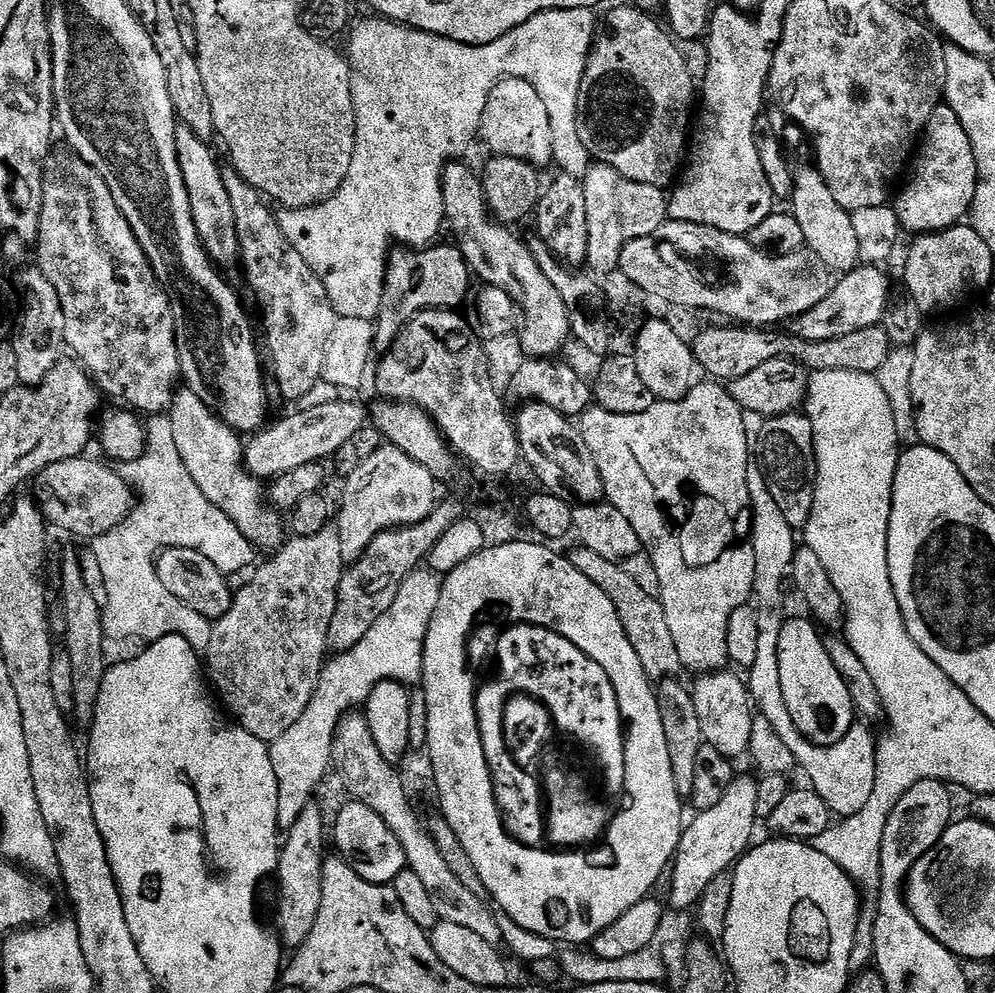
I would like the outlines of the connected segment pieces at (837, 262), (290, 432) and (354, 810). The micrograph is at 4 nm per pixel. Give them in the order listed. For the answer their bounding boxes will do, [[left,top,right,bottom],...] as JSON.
[[790,167,860,274],[243,400,366,482],[336,799,405,885]]

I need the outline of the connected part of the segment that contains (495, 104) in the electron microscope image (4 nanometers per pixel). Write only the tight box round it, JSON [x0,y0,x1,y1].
[478,78,553,166]

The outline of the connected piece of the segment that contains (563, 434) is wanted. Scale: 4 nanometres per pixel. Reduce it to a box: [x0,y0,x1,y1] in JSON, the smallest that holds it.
[515,402,605,505]

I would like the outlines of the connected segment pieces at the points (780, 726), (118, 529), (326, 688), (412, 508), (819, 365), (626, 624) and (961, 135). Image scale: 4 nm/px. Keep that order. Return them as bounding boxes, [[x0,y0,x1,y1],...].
[[746,467,877,818],[90,414,258,654],[268,570,441,830],[334,446,438,562],[691,326,894,382],[570,546,681,682],[894,102,976,233]]

